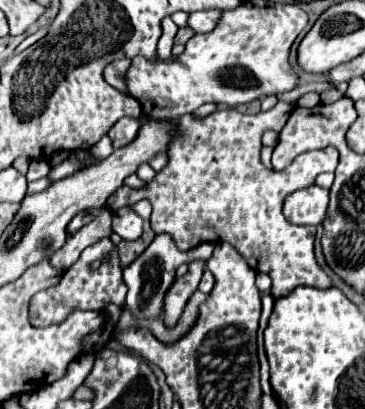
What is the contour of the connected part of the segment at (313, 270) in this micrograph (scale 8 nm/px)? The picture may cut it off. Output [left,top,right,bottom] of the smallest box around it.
[107,101,339,297]

